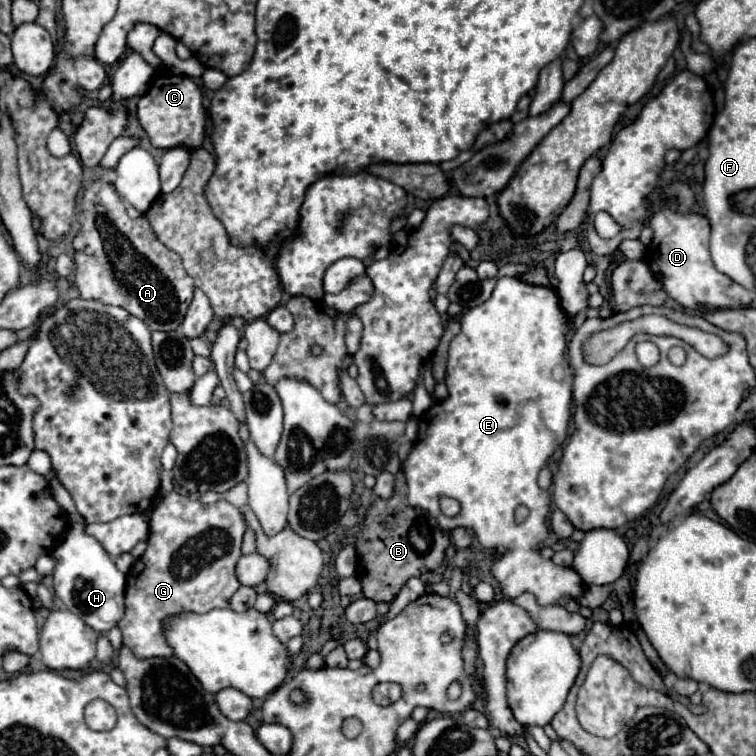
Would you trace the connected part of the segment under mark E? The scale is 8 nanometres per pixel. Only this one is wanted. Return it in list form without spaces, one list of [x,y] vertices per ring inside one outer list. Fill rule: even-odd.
[[[499,278],[491,298],[467,310],[459,322],[461,332],[449,346],[445,378],[449,396],[433,404],[419,418],[417,444],[403,462],[409,504],[427,510],[437,518],[443,530],[463,526],[477,536],[481,546],[503,548],[503,552],[507,552],[507,562],[493,562],[491,574],[499,582],[505,598],[511,600],[529,592],[541,606],[559,604],[565,596],[579,598],[585,590],[581,576],[573,568],[559,566],[539,554],[539,544],[549,536],[547,514],[551,512],[551,500],[549,492],[539,488],[537,474],[555,448],[565,442],[573,404],[573,368],[569,368],[565,360],[567,342],[563,334],[567,316],[553,288],[531,286],[519,278]],[[439,496],[455,498],[461,504],[461,512],[453,518],[441,514]],[[521,504],[529,508],[529,516],[517,524],[515,508]]]

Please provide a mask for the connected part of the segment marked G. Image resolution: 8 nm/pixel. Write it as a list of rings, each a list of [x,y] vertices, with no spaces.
[[[169,492],[157,502],[149,520],[147,550],[127,572],[125,616],[117,624],[123,632],[123,644],[139,660],[173,654],[161,628],[167,616],[187,610],[201,614],[229,606],[229,598],[241,586],[235,578],[235,564],[241,556],[245,528],[243,514],[227,500],[203,504],[179,492]]]

